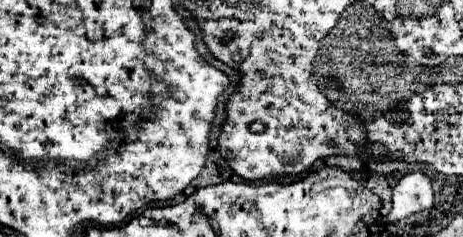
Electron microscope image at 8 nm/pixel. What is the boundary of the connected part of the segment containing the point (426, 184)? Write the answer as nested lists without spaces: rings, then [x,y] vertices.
[[[411,172],[403,176],[393,188],[393,208],[389,220],[401,220],[409,214],[427,210],[433,206],[433,186],[427,174]]]

